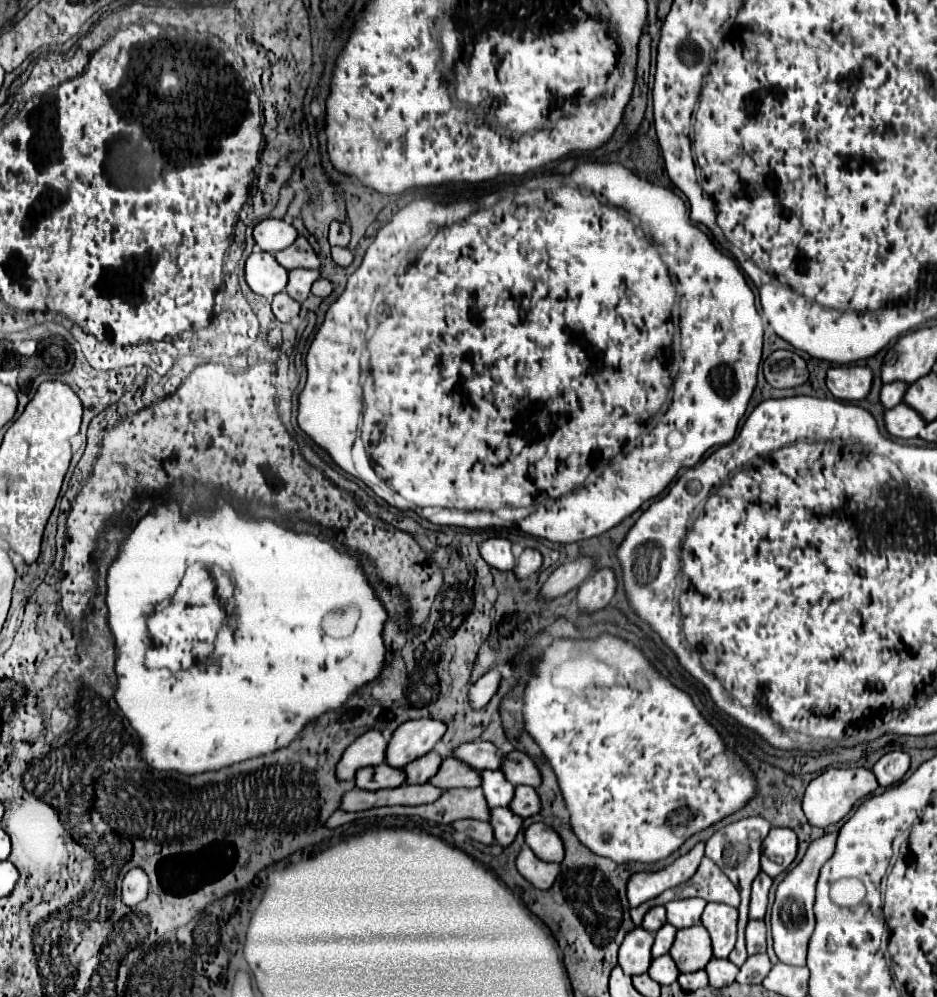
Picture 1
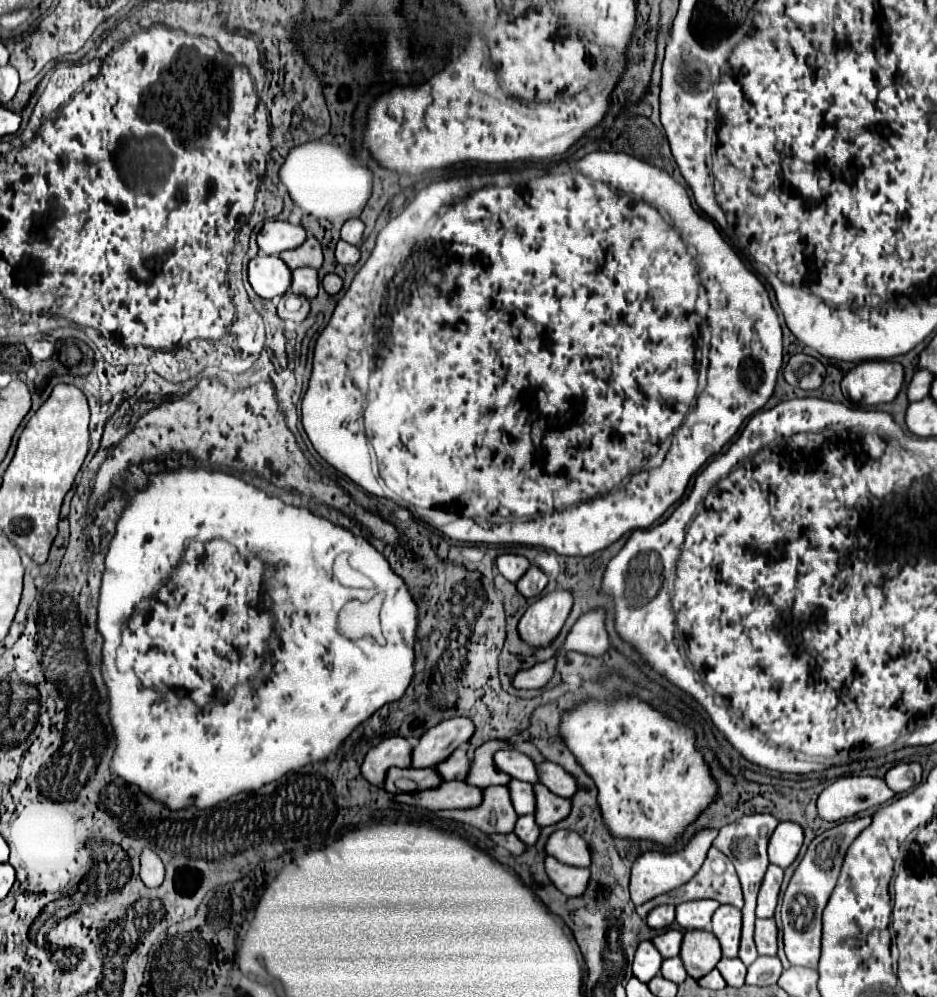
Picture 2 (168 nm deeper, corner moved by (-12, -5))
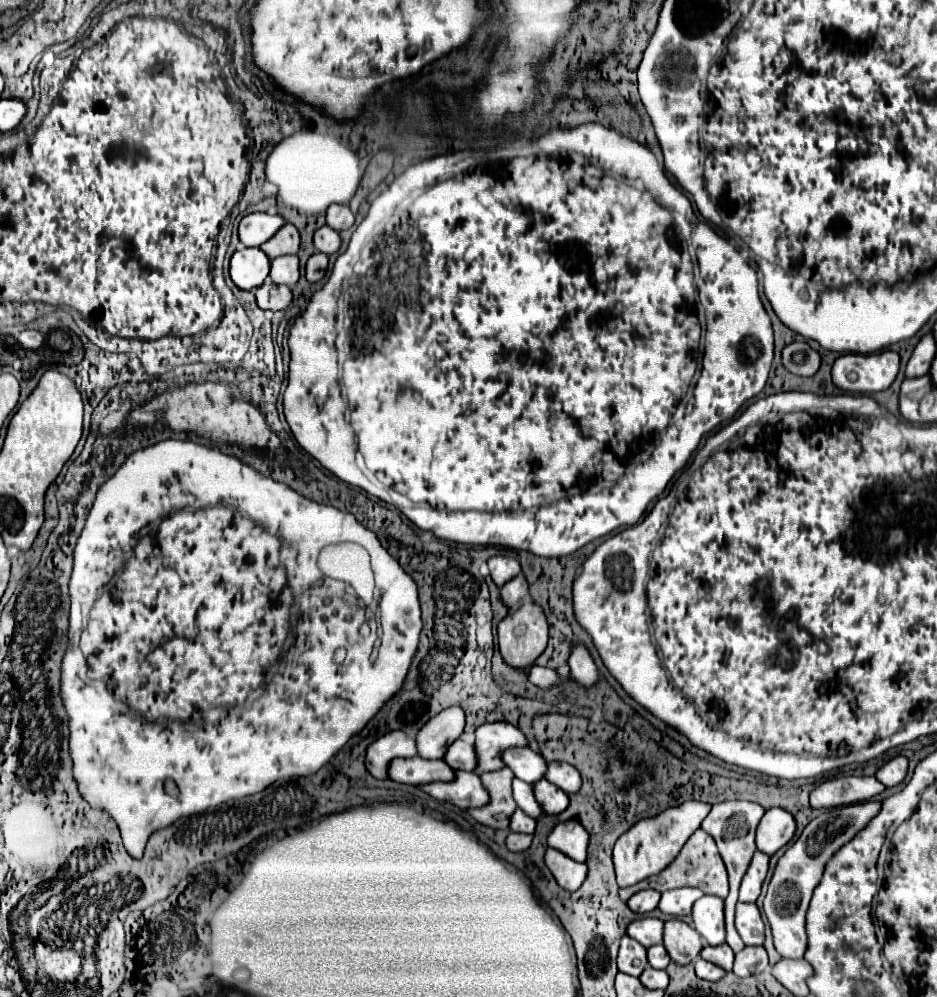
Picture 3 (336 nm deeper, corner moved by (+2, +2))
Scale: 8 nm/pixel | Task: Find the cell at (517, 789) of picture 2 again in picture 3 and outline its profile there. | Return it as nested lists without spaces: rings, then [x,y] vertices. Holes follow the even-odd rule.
[[[514,779],[514,799],[516,799],[518,807],[520,807],[526,815],[530,815],[530,817],[534,817],[534,819],[540,819],[540,817],[544,815],[544,809],[542,809],[540,803],[536,801],[534,789],[532,789],[530,783],[524,783],[524,781],[520,781],[520,779]]]

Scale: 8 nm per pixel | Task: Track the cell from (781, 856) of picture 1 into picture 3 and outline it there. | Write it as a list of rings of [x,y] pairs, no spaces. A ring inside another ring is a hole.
[[[768,809],[756,831],[756,845],[762,853],[774,855],[796,831],[796,821],[786,809]]]

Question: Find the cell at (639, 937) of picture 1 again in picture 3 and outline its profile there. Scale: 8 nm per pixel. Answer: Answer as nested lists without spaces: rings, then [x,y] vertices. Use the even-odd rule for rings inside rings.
[[[624,935],[622,941],[620,941],[620,951],[618,951],[616,961],[618,961],[618,971],[620,973],[638,977],[648,965],[646,949],[640,943],[636,943],[634,939],[630,939],[628,935]]]

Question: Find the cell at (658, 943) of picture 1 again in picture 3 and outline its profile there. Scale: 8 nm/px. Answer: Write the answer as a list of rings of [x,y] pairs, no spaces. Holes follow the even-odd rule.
[[[642,917],[642,919],[636,919],[628,925],[626,933],[636,939],[640,945],[644,945],[646,949],[652,947],[652,945],[658,945],[662,943],[662,927],[664,923],[660,919],[652,919],[652,917]]]

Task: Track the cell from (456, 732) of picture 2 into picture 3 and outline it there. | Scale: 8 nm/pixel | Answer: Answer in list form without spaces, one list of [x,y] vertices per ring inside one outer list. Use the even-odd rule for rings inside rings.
[[[460,707],[444,709],[440,715],[432,717],[416,737],[418,755],[422,759],[442,759],[448,745],[452,745],[464,731],[464,711]]]

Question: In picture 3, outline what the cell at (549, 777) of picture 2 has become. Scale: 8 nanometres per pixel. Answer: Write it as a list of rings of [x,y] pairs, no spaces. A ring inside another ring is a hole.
[[[556,761],[548,763],[546,779],[556,783],[556,787],[568,793],[576,793],[582,787],[580,771],[576,771],[576,767],[572,767],[570,763],[556,763]]]

